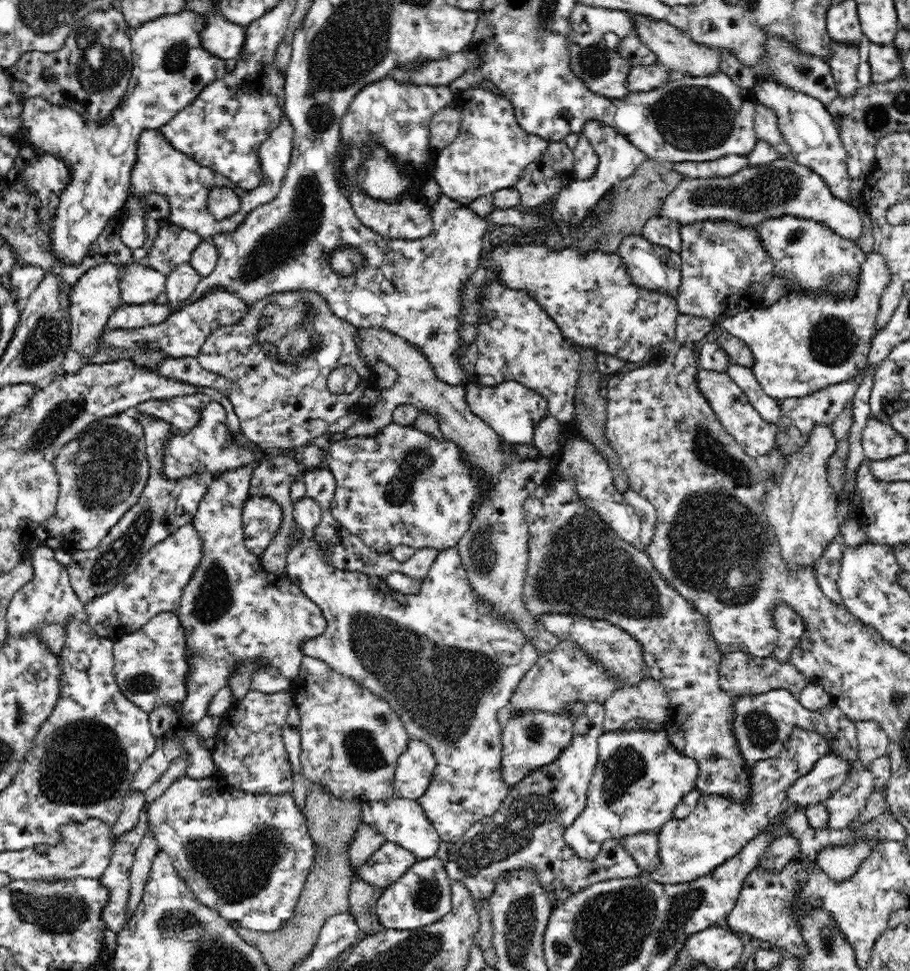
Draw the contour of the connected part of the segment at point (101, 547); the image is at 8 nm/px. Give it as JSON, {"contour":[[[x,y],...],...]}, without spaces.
{"contour":[[[140,415],[139,421],[145,430],[145,447],[149,458],[149,479],[139,501],[108,530],[108,534],[96,548],[71,551],[71,561],[67,568],[70,585],[84,606],[90,599],[106,594],[122,583],[125,576],[136,568],[140,559],[156,546],[156,543],[166,540],[181,526],[191,524],[211,481],[207,474],[192,474],[177,481],[160,477],[164,466],[164,442],[174,428],[164,420],[152,419],[146,415]]]}

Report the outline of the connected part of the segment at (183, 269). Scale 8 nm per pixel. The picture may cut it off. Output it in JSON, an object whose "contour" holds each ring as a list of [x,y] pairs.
{"contour":[[[185,263],[165,274],[165,280],[165,293],[169,305],[173,307],[185,303],[204,278],[189,263]]]}

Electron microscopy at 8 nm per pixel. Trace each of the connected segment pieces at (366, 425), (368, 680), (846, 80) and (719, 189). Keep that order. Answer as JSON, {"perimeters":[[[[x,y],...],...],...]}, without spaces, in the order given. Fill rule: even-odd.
{"perimeters":[[[[377,326],[356,327],[355,338],[358,338],[360,357],[364,358],[370,370],[373,371],[379,362],[384,362],[396,370],[398,379],[391,388],[381,390],[378,402],[368,414],[360,415],[352,426],[344,430],[344,439],[376,434],[380,428],[393,423],[394,409],[407,403],[416,406],[419,412],[436,418],[441,438],[454,442],[460,448],[460,458],[461,450],[472,450],[472,458],[476,458],[476,462],[484,462],[488,470],[500,470],[500,462],[504,462],[504,454],[500,454],[500,449],[510,449],[516,453],[487,422],[472,413],[466,402],[465,385],[451,386],[440,381],[424,353],[405,338]]],[[[308,495],[302,496],[300,500],[293,502],[293,522],[294,528],[300,531],[298,542],[294,546],[289,546],[287,552],[287,564],[285,568],[286,577],[291,583],[296,583],[300,587],[300,591],[306,594],[308,599],[312,599],[316,605],[320,607],[320,611],[326,619],[326,628],[322,634],[318,634],[312,640],[300,642],[300,651],[306,656],[318,658],[324,661],[328,666],[331,666],[335,671],[344,676],[359,682],[365,686],[370,692],[377,694],[383,698],[396,711],[396,714],[404,723],[404,729],[410,735],[410,740],[418,739],[418,741],[426,742],[426,745],[432,749],[434,757],[436,757],[437,766],[433,770],[432,782],[428,786],[426,794],[419,799],[421,807],[424,809],[429,821],[441,836],[444,842],[456,842],[461,840],[461,836],[474,824],[481,821],[484,817],[496,814],[497,810],[501,809],[503,801],[507,798],[510,788],[504,783],[504,778],[501,776],[501,758],[502,758],[502,728],[500,728],[497,720],[498,710],[508,707],[511,702],[511,696],[516,690],[517,684],[521,678],[531,669],[531,666],[536,664],[540,652],[537,652],[535,646],[528,641],[527,636],[515,626],[515,621],[509,618],[501,618],[497,614],[492,613],[491,605],[485,600],[481,600],[471,586],[469,586],[468,575],[465,572],[464,565],[461,561],[461,556],[456,546],[438,552],[436,560],[432,563],[430,570],[422,579],[420,592],[414,594],[402,594],[395,591],[387,585],[387,582],[379,576],[370,576],[362,572],[350,572],[348,570],[340,570],[331,565],[329,552],[327,548],[317,540],[316,529],[320,520],[322,520],[322,507]]],[[[832,41],[832,50],[829,66],[831,67],[834,85],[838,95],[844,99],[853,98],[860,83],[856,76],[856,68],[861,54],[865,53],[865,48],[854,47],[854,45],[840,45]]],[[[786,159],[744,167],[726,178],[686,178],[665,198],[659,212],[660,217],[671,218],[679,225],[724,220],[739,226],[754,227],[768,221],[768,218],[782,217],[784,214],[820,222],[852,242],[861,238],[864,228],[856,206],[834,197],[822,177],[812,169]]]]}

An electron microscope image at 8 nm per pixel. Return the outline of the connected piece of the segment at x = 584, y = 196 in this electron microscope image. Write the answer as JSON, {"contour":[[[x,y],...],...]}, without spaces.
{"contour":[[[587,121],[583,126],[582,133],[588,137],[595,148],[599,164],[596,172],[590,178],[586,178],[586,180],[574,178],[554,198],[558,217],[571,226],[577,226],[583,222],[584,218],[588,217],[588,212],[596,206],[596,202],[600,201],[602,194],[611,190],[617,181],[627,179],[631,172],[636,170],[637,166],[646,159],[646,155],[630,143],[622,133],[600,121]]]}

